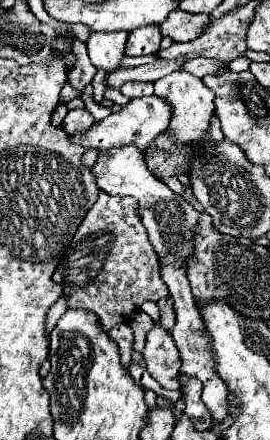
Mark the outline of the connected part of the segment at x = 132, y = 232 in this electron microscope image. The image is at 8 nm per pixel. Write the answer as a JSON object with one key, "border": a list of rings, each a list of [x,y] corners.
{"border":[[[106,192],[98,194],[96,204],[76,230],[68,252],[54,272],[54,282],[64,286],[68,308],[96,312],[102,326],[108,330],[128,320],[146,300],[158,302],[168,296],[168,288],[160,278],[158,258],[154,256],[146,228],[136,212],[136,202]]]}

